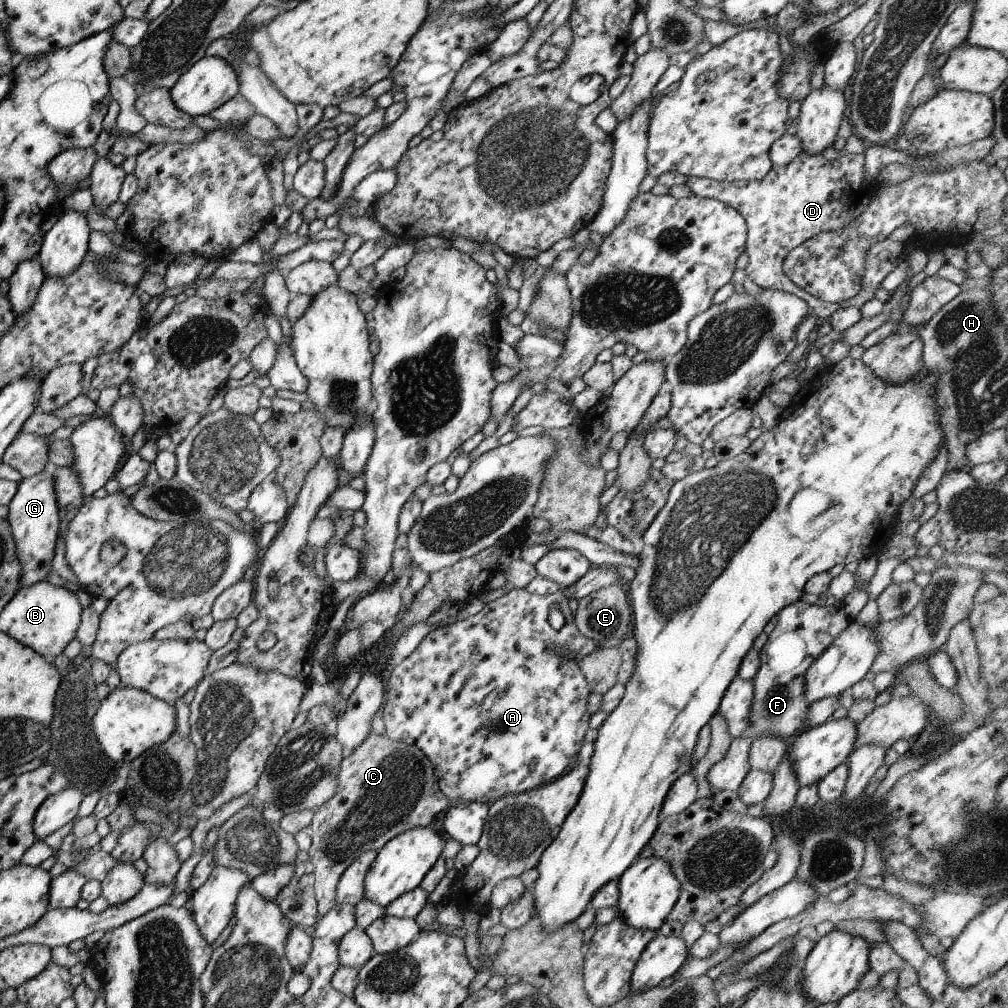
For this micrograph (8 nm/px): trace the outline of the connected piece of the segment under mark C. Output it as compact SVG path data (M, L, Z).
M370 730L370 734L361 745L353 749L351 754L343 756L336 777L334 796L313 810L312 820L306 830L311 837L311 846L307 853L309 862L313 865L317 918L335 905L337 882L353 860L368 851L377 853L389 840L404 831L427 827L447 804L449 800L438 788L432 765L416 747L390 740L385 735L377 736Z

